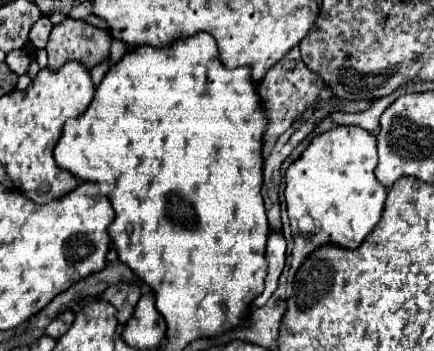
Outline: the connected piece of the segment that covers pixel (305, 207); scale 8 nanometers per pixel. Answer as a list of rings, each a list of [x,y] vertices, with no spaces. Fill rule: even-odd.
[[[337,126],[313,138],[301,158],[289,166],[285,198],[295,242],[289,280],[313,250],[325,244],[349,250],[359,248],[363,238],[375,228],[387,198],[387,190],[375,180],[375,166],[375,136],[359,126]]]

